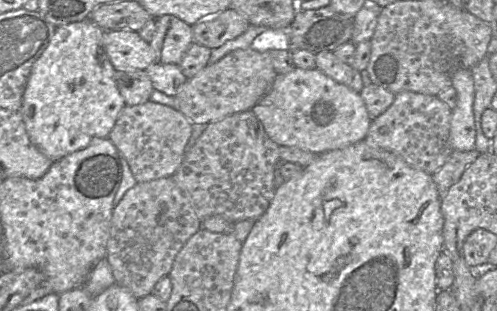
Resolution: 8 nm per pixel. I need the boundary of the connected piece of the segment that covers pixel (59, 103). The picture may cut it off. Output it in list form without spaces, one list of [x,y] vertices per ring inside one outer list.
[[[89,18],[57,27],[46,49],[31,67],[31,72],[22,98],[22,118],[32,144],[36,146],[52,162],[58,161],[77,150],[85,148],[95,140],[107,138],[115,125],[117,117],[125,107],[124,99],[121,96],[114,79],[116,70],[108,59],[103,47],[104,32],[105,31],[102,28],[93,23]]]

